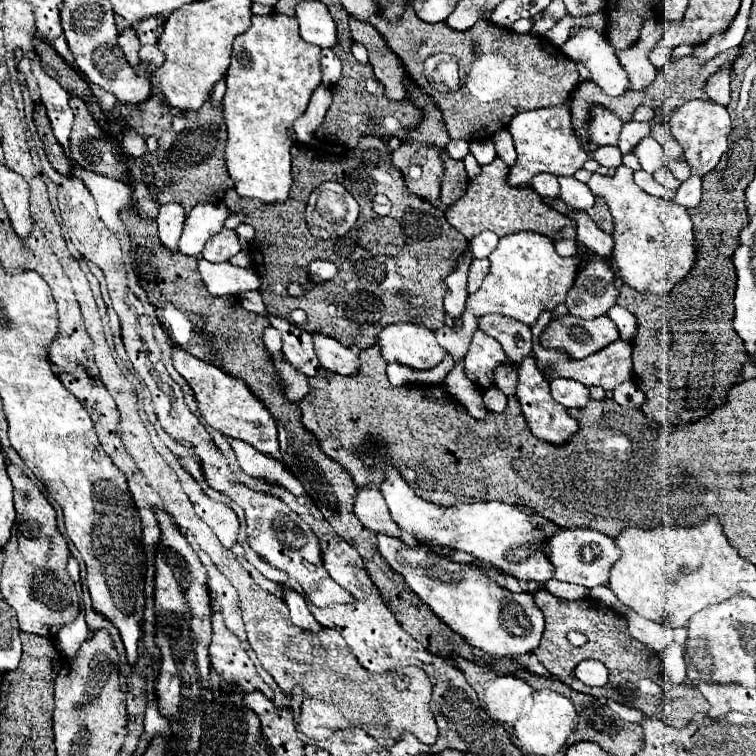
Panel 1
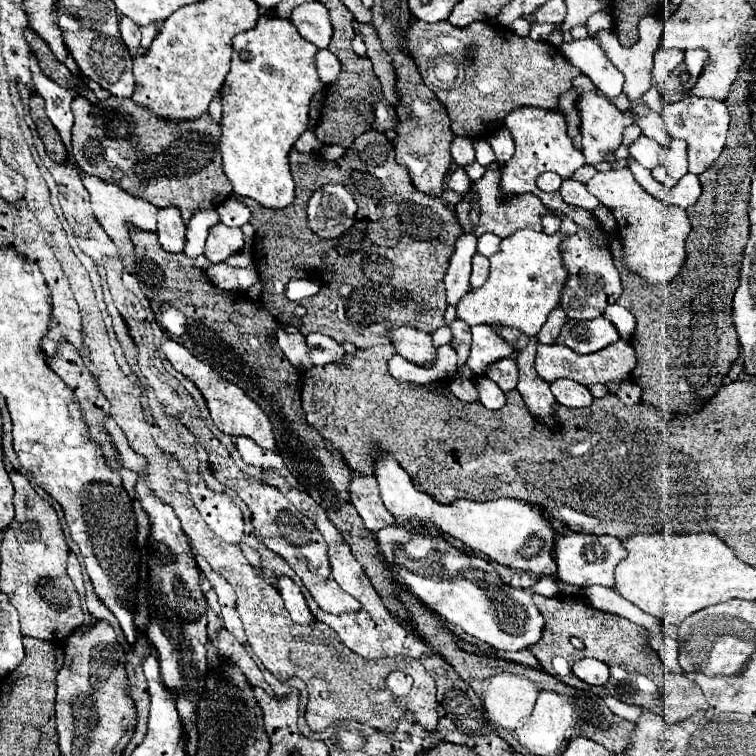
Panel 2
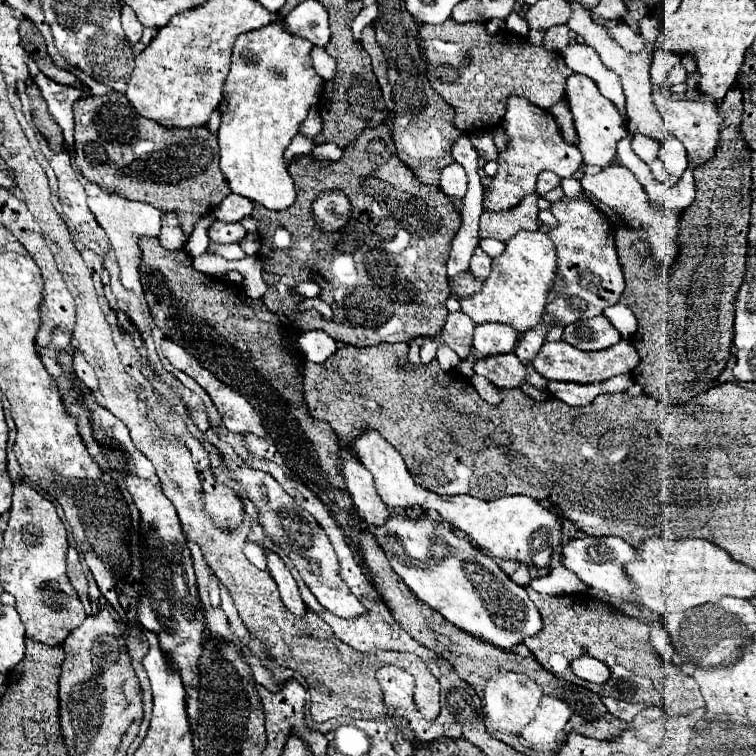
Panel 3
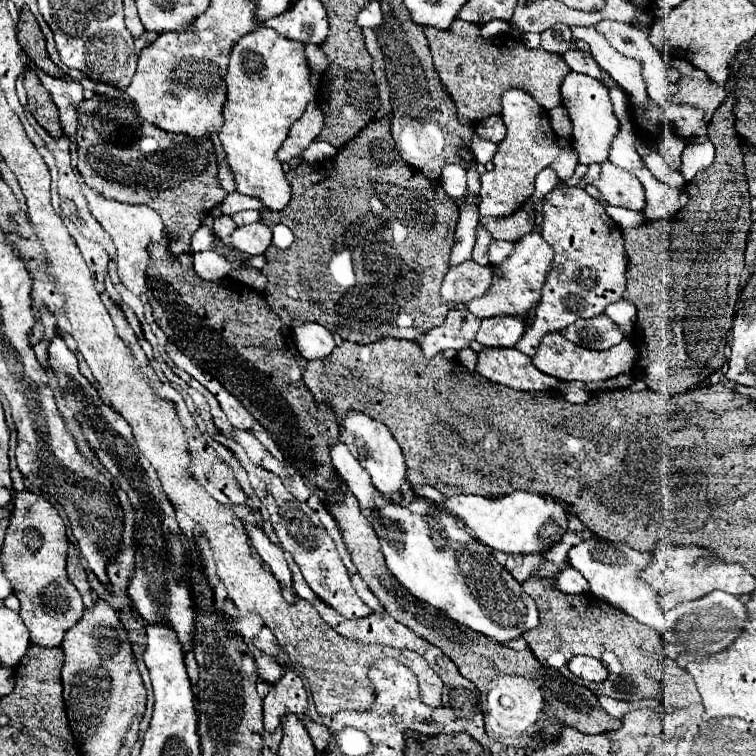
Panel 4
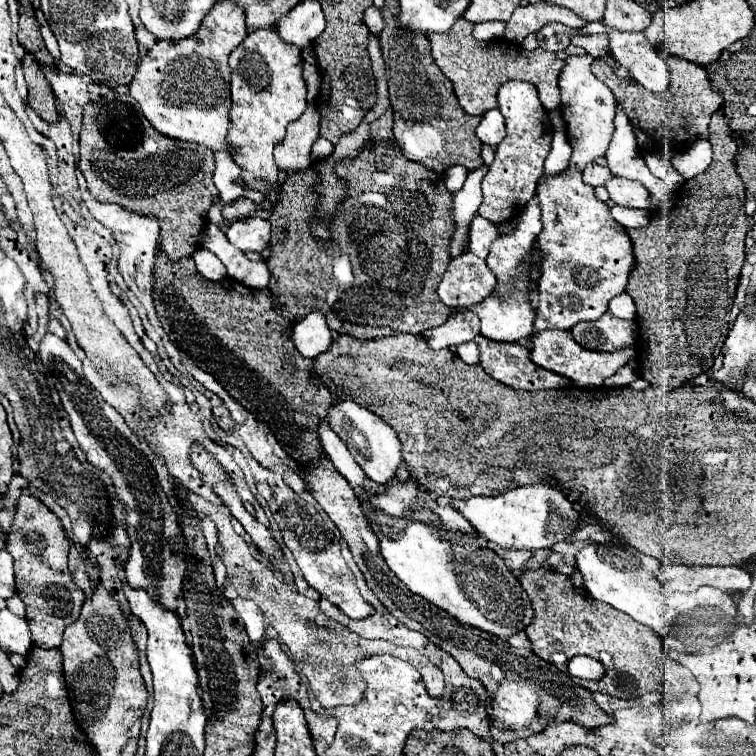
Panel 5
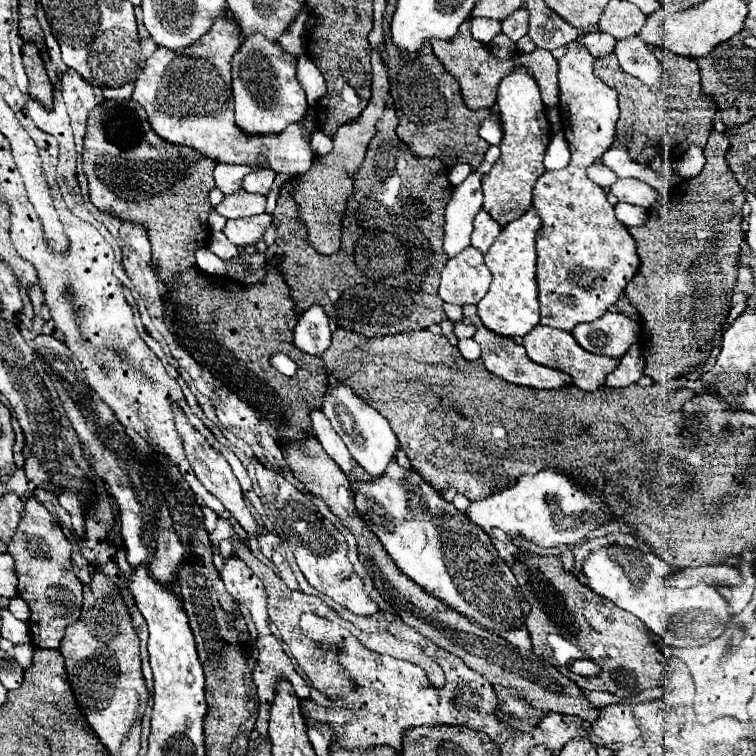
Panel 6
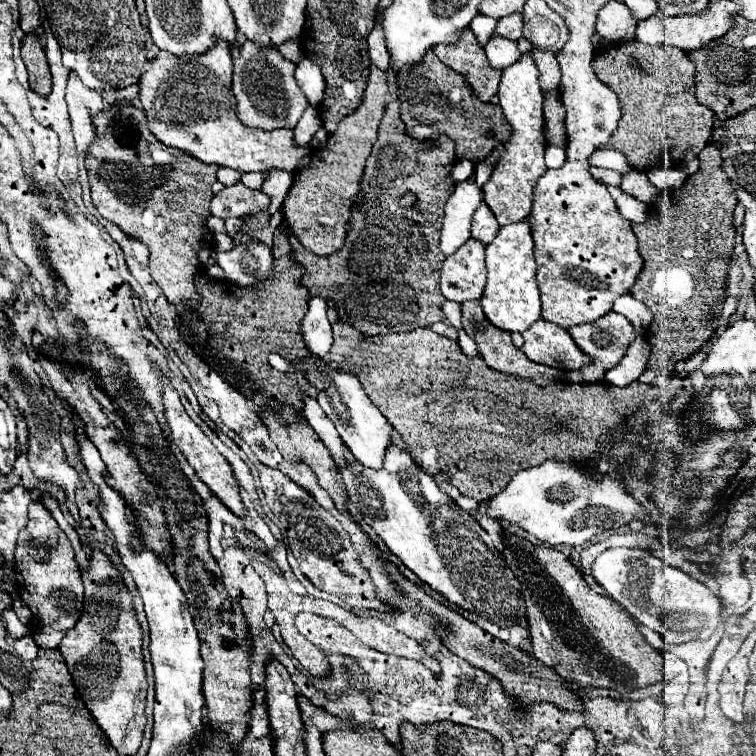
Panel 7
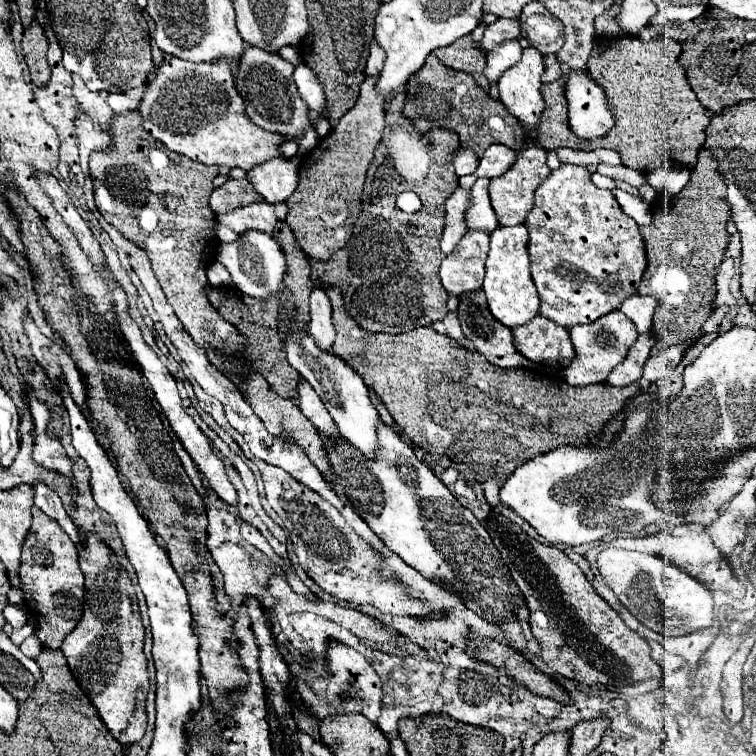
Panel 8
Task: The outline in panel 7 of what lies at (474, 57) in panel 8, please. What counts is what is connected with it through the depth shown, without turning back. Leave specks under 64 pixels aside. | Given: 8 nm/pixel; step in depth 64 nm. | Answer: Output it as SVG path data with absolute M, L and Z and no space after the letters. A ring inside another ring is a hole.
M464 30L460 40L454 44L436 46L434 54L448 68L462 72L482 102L490 102L490 98L496 94L500 70L490 68L484 48L476 42L470 30Z

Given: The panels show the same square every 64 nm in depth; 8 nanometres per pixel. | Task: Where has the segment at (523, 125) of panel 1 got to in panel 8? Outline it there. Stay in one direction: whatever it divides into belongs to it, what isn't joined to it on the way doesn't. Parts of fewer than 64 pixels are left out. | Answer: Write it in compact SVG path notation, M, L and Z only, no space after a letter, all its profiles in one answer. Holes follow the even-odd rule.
M528 46L518 64L508 68L500 78L500 100L532 132L544 110L540 94L544 74L544 54ZM528 146L518 152L516 164L504 176L490 180L490 200L500 226L516 226L524 222L528 210L532 208L534 190L548 178L548 174L550 168L546 166L546 152L538 146Z

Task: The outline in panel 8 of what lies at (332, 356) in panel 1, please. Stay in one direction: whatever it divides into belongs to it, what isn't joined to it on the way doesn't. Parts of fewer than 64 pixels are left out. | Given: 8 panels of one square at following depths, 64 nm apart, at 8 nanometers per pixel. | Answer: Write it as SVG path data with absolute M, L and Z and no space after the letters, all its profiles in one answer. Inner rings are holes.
M314 288L310 294L310 334L318 340L320 346L332 346L334 324L332 324L332 304L324 288Z

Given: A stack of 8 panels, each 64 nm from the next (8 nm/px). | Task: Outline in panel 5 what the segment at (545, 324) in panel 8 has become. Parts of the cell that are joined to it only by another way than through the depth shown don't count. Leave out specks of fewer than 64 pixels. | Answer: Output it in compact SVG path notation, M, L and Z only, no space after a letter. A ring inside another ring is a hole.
M542 330L540 334L532 336L530 344L530 358L536 366L552 370L570 378L578 388L598 388L602 382L616 374L632 356L636 354L634 348L624 348L620 352L592 352L582 348L568 330Z

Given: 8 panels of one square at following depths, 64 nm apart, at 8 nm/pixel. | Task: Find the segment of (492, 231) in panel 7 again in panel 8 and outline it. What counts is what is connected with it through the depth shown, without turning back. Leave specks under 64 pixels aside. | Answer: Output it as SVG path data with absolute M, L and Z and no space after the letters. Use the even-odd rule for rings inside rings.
M478 178L476 184L470 188L470 204L466 208L466 226L474 230L492 232L498 228L498 220L494 216L494 208L488 196L488 178Z

